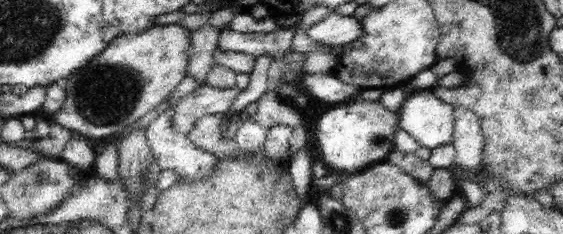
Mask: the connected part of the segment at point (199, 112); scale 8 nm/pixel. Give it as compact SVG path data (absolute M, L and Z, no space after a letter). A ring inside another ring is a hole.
M206 83L198 86L190 95L186 95L174 109L174 128L186 134L192 129L194 122L204 115L225 113L236 101L236 95L243 89L236 86L232 89L219 90Z

